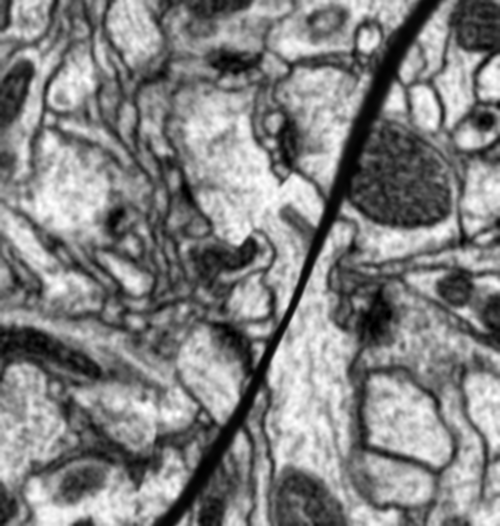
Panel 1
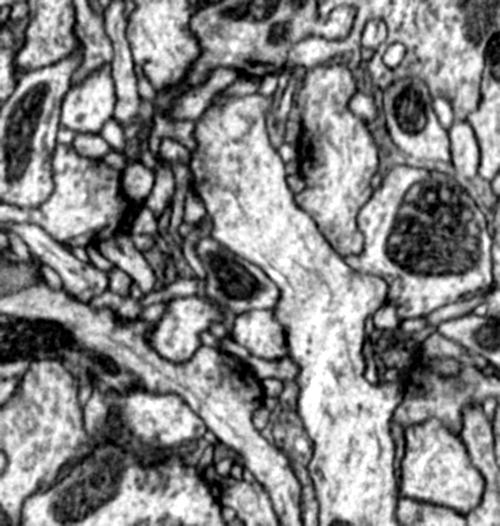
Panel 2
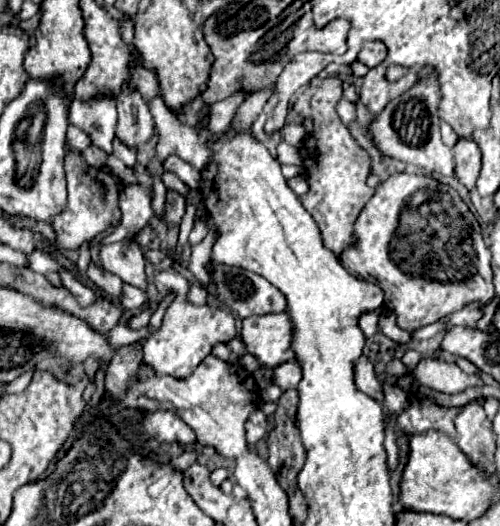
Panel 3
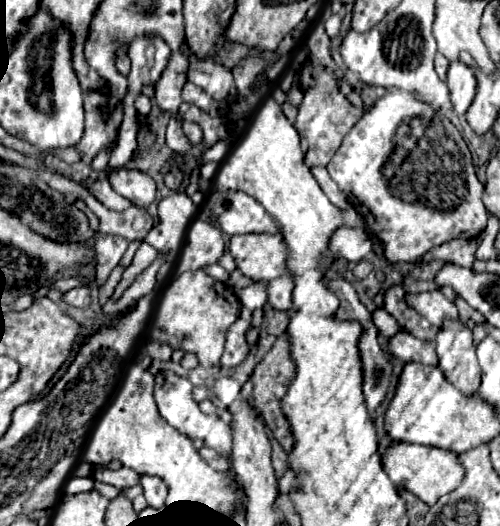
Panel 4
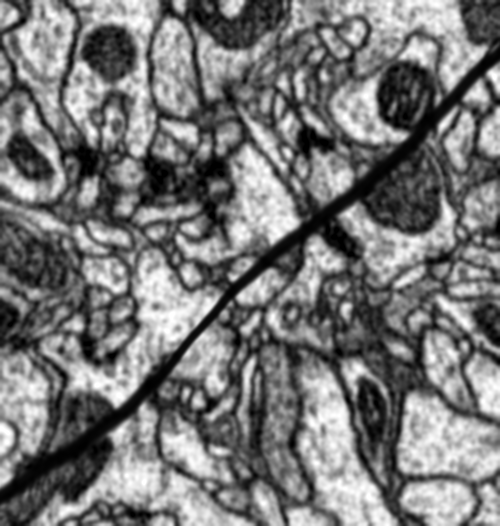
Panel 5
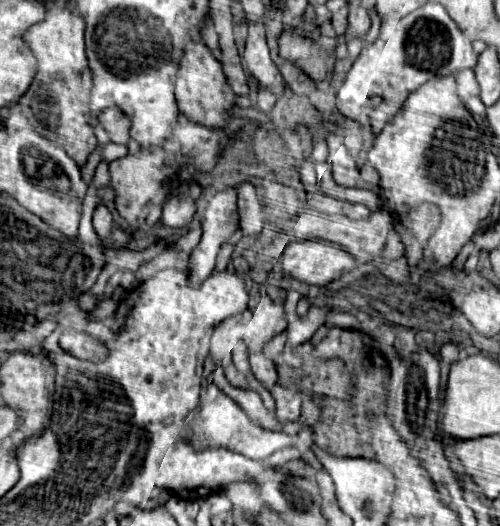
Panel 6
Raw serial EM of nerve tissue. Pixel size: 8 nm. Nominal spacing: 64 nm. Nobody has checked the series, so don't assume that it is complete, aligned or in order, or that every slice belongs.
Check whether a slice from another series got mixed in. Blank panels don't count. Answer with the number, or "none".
none

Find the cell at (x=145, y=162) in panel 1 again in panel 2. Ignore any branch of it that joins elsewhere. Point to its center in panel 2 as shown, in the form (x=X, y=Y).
(x=162, y=198)

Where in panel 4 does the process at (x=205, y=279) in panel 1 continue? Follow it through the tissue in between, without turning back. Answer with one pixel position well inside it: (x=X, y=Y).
(x=239, y=213)

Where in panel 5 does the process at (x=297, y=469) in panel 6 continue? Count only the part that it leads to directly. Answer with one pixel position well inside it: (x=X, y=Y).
(x=234, y=499)

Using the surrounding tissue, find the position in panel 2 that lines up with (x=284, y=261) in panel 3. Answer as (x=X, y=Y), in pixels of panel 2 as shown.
(x=283, y=258)

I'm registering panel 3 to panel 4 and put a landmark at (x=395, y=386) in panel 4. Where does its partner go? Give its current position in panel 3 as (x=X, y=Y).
(x=412, y=457)

